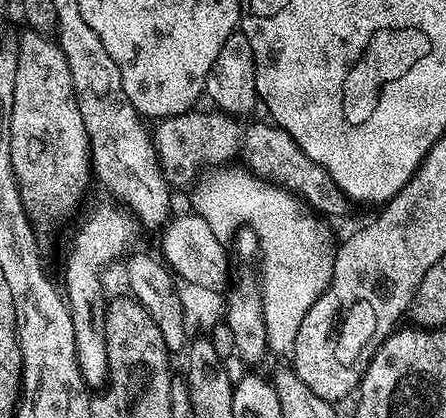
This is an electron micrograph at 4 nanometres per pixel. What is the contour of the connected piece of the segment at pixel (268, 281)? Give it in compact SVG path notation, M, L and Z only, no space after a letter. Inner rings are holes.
M244 166L234 167L217 167L195 185L191 211L202 217L206 227L221 238L231 237L245 226L254 230L260 243L259 255L264 256L262 295L268 346L272 350L279 344L290 346L306 310L310 310L326 287L330 256L324 245L328 240L324 233L325 221L296 193L260 179Z

